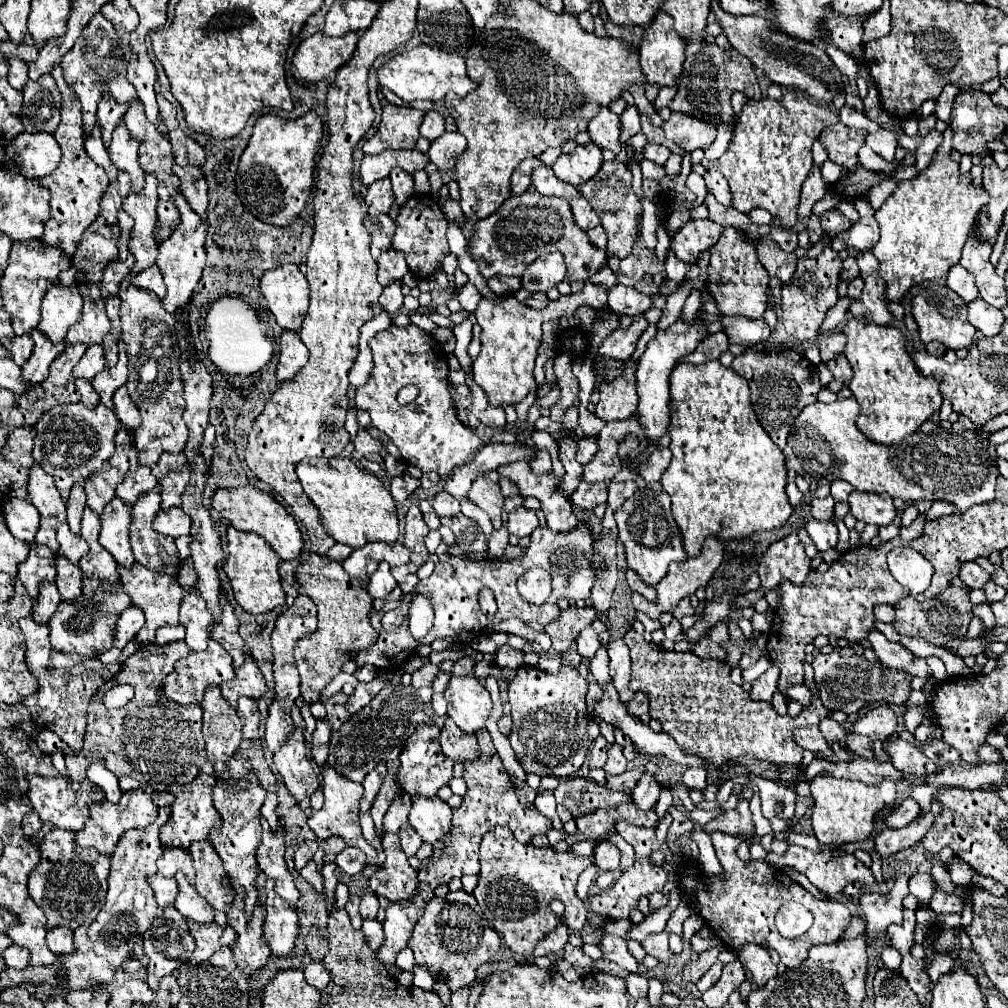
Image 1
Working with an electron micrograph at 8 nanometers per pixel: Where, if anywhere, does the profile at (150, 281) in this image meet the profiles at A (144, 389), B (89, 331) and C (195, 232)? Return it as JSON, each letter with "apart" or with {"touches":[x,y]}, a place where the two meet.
{"A":{"touches":[144,288]},"B":"apart","C":{"touches":[163,279]}}

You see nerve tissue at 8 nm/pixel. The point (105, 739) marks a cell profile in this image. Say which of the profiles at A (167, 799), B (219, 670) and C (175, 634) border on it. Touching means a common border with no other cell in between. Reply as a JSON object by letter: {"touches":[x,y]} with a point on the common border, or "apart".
{"A":{"touches":[161,789]},"B":{"touches":[166,695]},"C":{"touches":[168,644]}}

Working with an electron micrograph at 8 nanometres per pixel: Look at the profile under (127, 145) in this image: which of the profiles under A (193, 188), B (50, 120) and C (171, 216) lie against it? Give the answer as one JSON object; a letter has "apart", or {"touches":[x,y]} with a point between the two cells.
{"A":"apart","B":"apart","C":{"touches":[138,145]}}

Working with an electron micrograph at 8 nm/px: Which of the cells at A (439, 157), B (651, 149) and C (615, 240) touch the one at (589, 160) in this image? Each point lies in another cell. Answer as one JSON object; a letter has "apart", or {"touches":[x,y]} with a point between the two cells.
{"A":"apart","B":"apart","C":{"touches":[593,176]}}

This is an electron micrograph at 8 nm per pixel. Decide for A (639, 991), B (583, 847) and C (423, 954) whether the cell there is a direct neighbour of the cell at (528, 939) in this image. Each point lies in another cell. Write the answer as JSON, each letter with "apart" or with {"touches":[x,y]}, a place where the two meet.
{"A":"apart","B":{"touches":[577,856]},"C":{"touches":[485,916]}}

